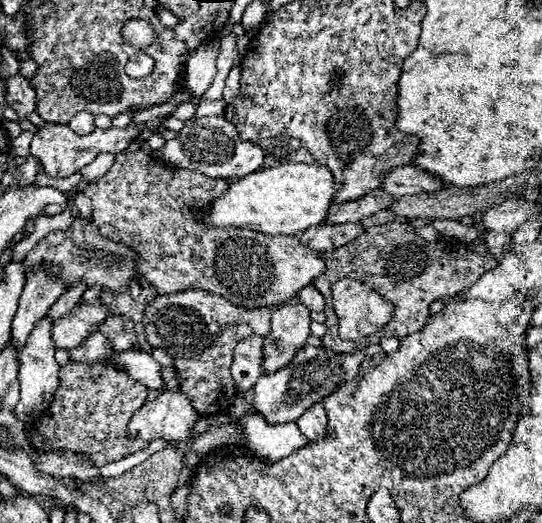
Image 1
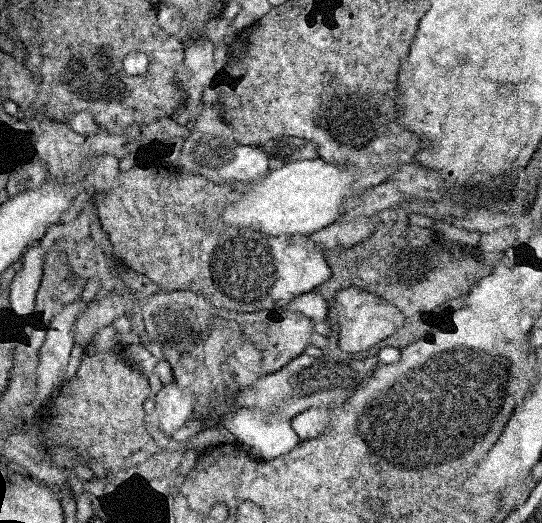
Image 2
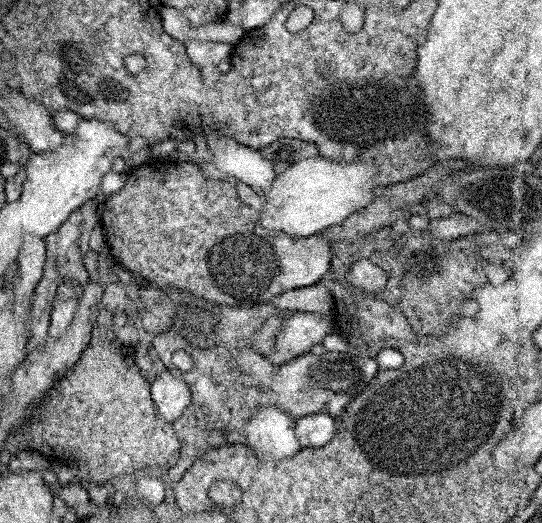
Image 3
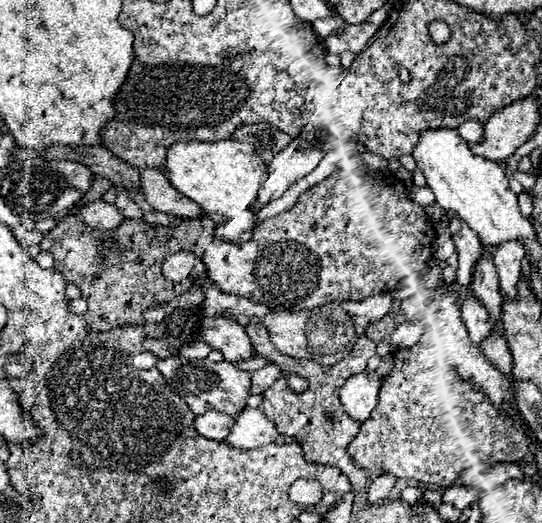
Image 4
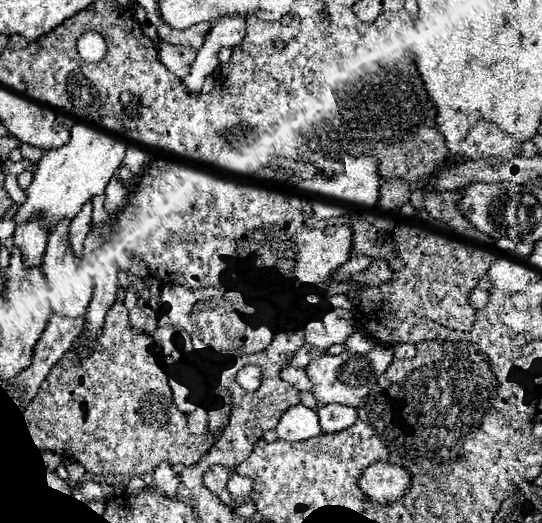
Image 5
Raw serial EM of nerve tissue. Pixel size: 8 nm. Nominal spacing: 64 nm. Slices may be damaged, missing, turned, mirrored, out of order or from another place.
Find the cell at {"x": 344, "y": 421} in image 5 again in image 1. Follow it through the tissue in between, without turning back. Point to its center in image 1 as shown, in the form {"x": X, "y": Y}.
{"x": 314, "y": 425}

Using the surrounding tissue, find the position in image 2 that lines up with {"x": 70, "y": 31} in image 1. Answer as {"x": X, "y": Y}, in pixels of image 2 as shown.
{"x": 74, "y": 22}

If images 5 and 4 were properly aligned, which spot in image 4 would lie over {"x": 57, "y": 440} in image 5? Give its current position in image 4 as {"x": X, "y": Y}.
{"x": 493, "y": 453}

